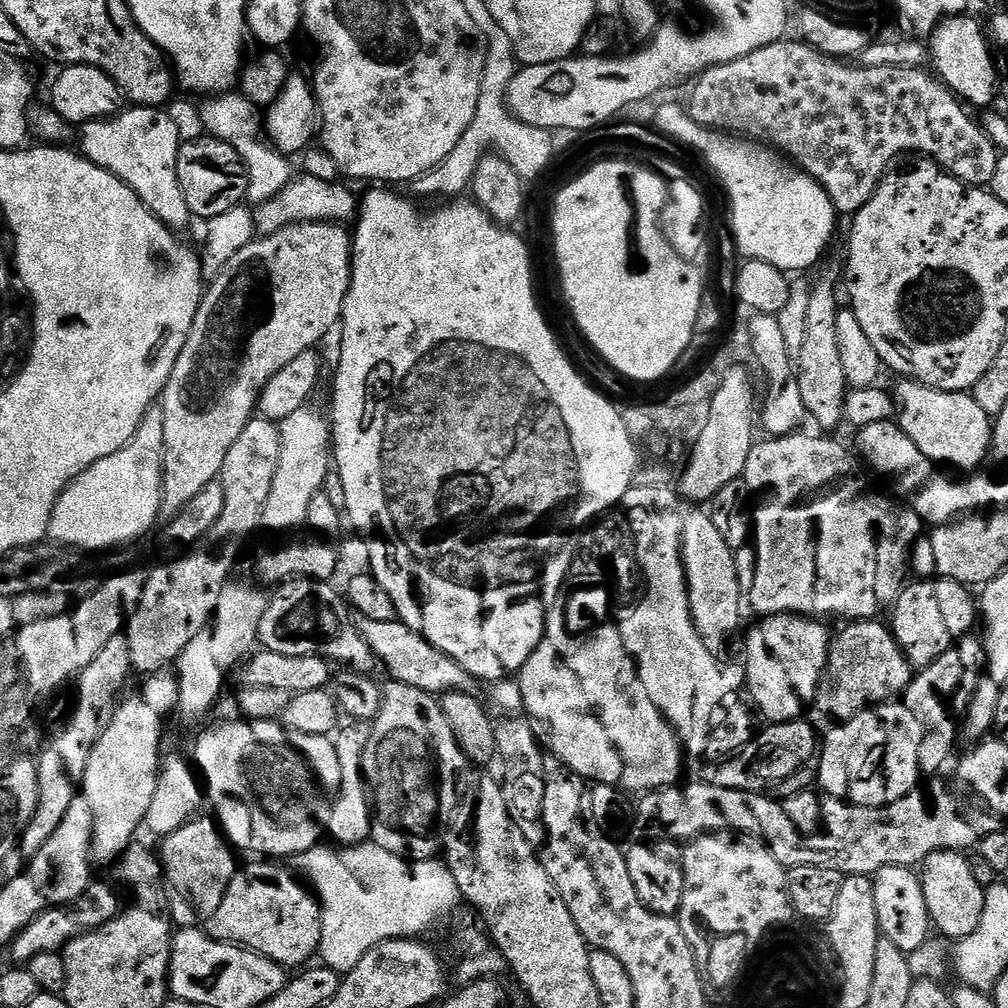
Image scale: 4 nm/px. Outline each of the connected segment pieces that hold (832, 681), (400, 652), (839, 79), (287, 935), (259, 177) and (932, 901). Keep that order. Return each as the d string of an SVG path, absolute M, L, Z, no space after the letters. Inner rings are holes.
M876 618L854 620L845 623L844 629L833 635L832 644L828 647L828 664L824 668L814 701L814 708L822 715L829 716L832 722L843 722L854 718L865 708L875 708L877 704L889 703L903 696L910 686L914 675L913 666L892 636L891 627L887 623L879 624L880 622Z
M356 616L356 629L362 634L366 646L376 656L377 661L389 672L391 679L397 684L414 686L414 690L443 694L446 692L470 692L475 693L478 682L450 654L442 654L429 640L422 638L410 626L399 623L396 620L390 622L370 622L370 618Z
M785 38L746 54L746 58L701 72L691 85L692 97L687 97L686 107L694 122L706 128L767 142L779 150L821 184L840 214L862 210L862 206L870 202L885 172L905 154L927 156L945 172L974 188L991 185L1001 155L995 142L984 131L979 119L972 120L973 113L940 81L939 76L927 76L924 72L923 67L894 65L863 68L856 62L823 56L799 39Z
M260 863L264 864L248 864L245 868L243 865L237 871L230 886L226 886L226 898L222 898L214 918L208 920L206 931L213 940L249 948L251 952L282 965L285 970L299 969L320 950L320 901L295 880L297 877L291 871L288 873L286 869L279 868L276 865L279 863Z
M239 92L217 93L207 97L202 103L200 122L207 131L205 133L211 139L233 146L243 158L248 174L247 199L254 201L254 204L261 204L278 195L291 181L294 172L290 168L291 161L262 140L262 118L256 105Z
M938 850L919 865L918 875L933 929L941 932L949 942L970 938L970 934L978 930L978 922L982 922L984 905L984 888L978 886L978 878L974 878L971 859L964 852Z

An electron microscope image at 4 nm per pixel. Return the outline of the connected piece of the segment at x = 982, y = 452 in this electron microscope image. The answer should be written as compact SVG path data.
M911 378L901 379L899 383L900 385L894 388L894 404L898 409L900 429L910 438L910 442L914 442L914 446L918 446L918 450L922 450L922 454L926 454L926 458L930 458L937 466L961 468L964 471L961 473L964 474L975 473L983 465L980 463L989 459L992 447L994 424L986 410L982 410L982 406L978 406L978 402L974 402L974 398L968 392L943 392L937 388L927 388Z

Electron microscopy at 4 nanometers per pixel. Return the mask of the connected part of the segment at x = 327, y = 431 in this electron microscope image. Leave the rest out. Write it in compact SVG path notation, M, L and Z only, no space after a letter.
M305 406L279 421L281 455L261 525L270 530L288 530L306 522L307 507L316 492L321 491L332 466L331 427L329 421Z

